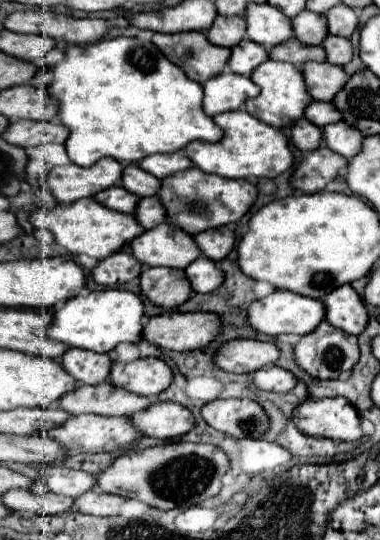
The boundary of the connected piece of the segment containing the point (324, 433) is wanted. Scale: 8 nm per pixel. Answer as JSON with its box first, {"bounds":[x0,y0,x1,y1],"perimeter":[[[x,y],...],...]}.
{"bounds":[293,397,363,441],"perimeter":[[[341,397],[307,399],[295,411],[293,421],[303,433],[333,441],[357,441],[363,437],[357,409]]]}

